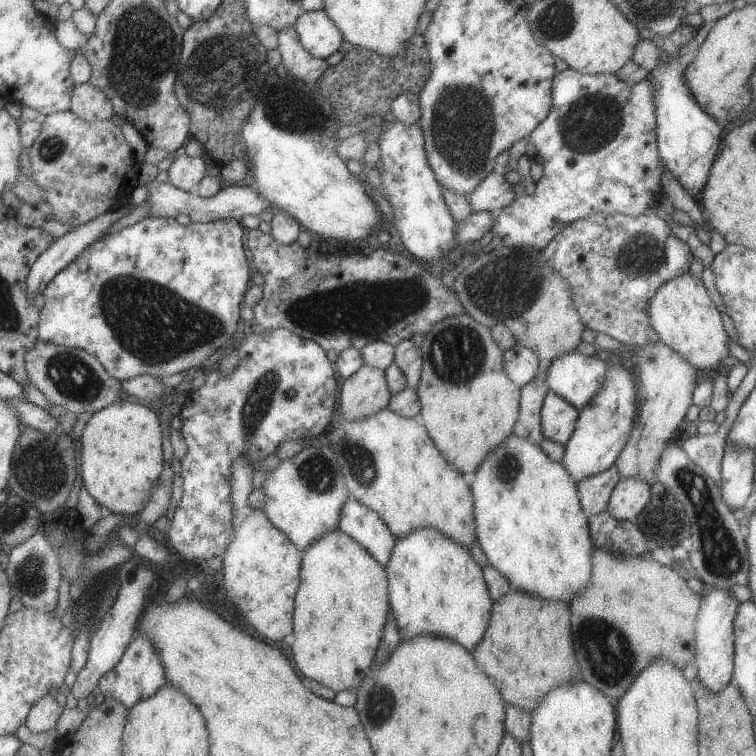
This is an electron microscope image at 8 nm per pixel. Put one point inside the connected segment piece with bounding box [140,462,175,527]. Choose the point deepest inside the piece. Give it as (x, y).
(158, 506)

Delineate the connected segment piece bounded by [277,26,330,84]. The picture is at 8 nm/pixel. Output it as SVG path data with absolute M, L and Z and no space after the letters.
M286 26L278 32L278 51L282 55L284 66L292 72L294 78L306 83L319 80L330 68L327 60L312 57L300 43L298 34L292 26Z

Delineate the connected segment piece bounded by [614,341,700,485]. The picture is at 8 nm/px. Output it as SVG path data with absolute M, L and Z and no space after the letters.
M661 341L641 347L634 351L638 365L636 380L639 383L643 400L639 404L636 424L622 448L614 466L620 478L638 478L652 485L654 470L664 448L671 441L676 429L684 425L688 410L693 404L693 391L696 389L700 373L682 355L672 351Z

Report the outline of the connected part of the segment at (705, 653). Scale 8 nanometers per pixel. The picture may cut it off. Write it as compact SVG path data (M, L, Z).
M706 588L703 596L702 606L696 618L696 628L694 628L697 680L710 691L719 692L730 682L734 682L732 679L735 658L734 616L738 612L740 602L728 592L728 589L722 588Z

